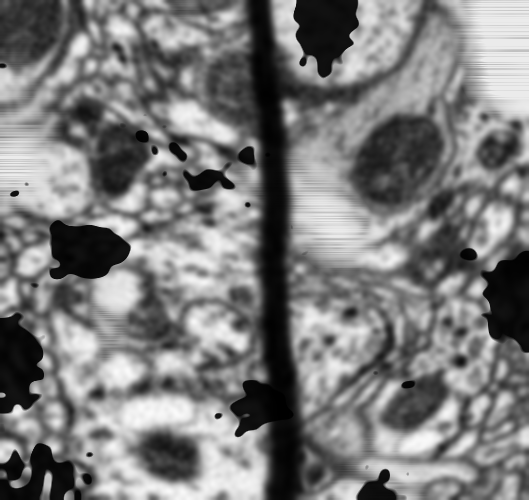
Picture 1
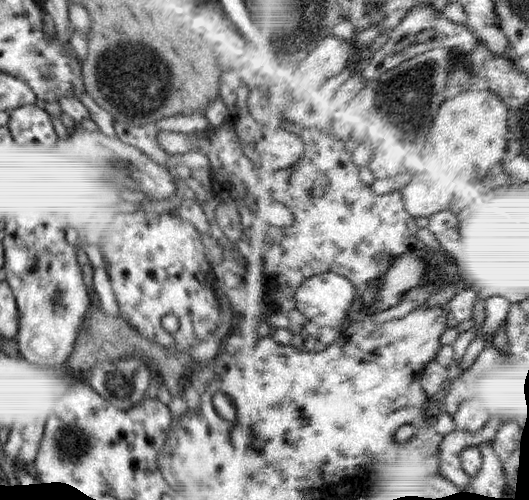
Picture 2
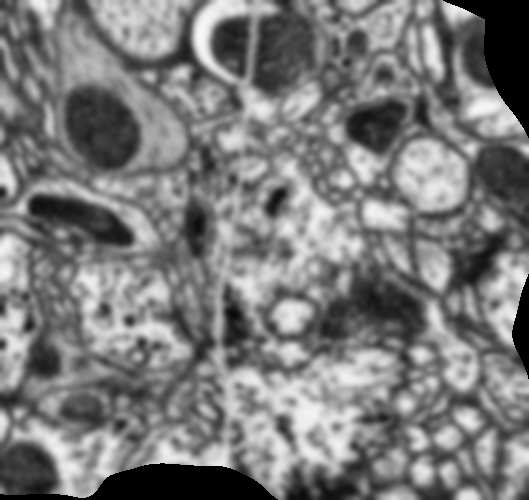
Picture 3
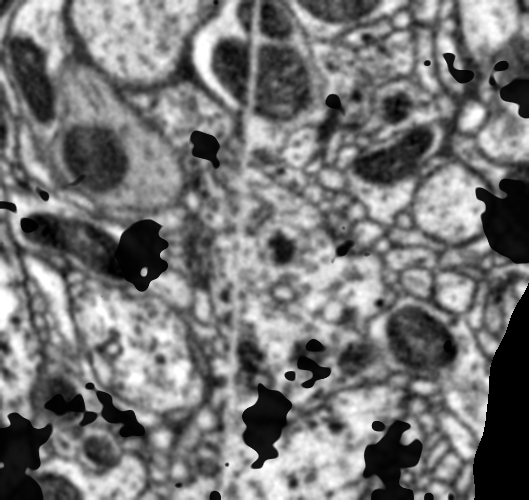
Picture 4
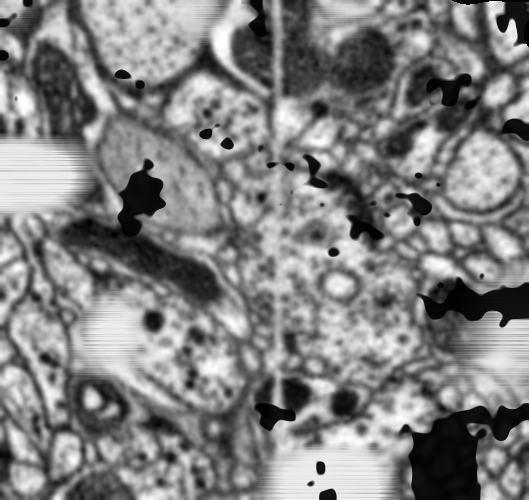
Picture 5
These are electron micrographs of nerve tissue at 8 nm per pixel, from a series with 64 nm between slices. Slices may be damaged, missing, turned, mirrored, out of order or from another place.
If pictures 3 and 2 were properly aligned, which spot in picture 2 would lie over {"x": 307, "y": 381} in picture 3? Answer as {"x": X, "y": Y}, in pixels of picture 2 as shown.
{"x": 335, "y": 367}

